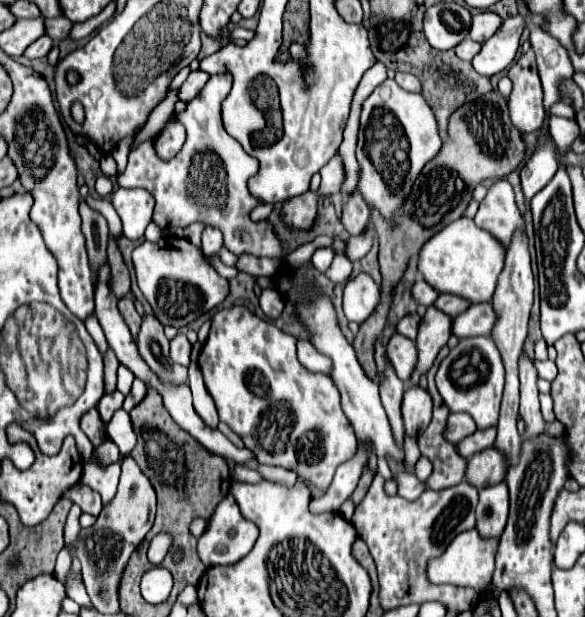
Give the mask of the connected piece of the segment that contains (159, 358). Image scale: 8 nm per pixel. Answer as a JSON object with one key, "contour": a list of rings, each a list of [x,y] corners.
{"contour":[[[144,313],[136,341],[138,341],[138,349],[144,361],[152,367],[152,371],[162,381],[172,381],[172,383],[188,381],[188,367],[182,367],[170,361],[168,339],[164,335],[164,327],[152,313]]]}

